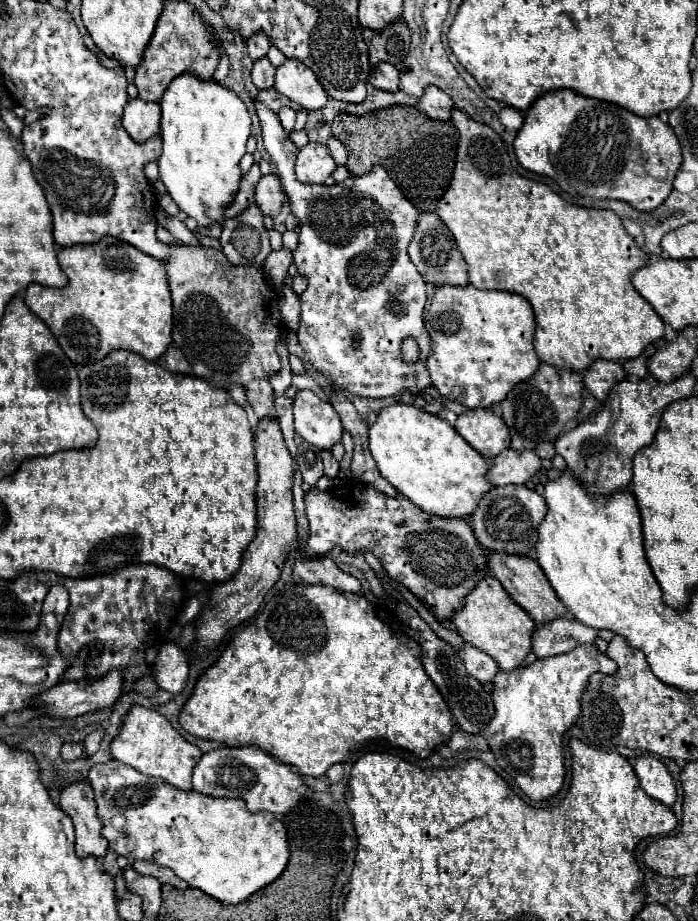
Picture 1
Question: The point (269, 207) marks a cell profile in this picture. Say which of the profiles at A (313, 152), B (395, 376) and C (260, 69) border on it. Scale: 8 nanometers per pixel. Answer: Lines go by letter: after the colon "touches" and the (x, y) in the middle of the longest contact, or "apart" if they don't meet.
A: apart
B: touches (282, 189)
C: apart

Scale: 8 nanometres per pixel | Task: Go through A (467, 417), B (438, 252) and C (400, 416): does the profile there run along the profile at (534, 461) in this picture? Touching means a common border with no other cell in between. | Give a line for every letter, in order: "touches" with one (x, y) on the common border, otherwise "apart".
A: touches (500, 452)
B: apart
C: touches (485, 475)

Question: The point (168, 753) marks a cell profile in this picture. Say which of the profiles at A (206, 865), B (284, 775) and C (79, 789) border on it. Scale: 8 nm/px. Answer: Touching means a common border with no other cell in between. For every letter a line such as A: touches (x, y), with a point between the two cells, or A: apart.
A: touches (136, 769)
B: touches (192, 770)
C: apart

